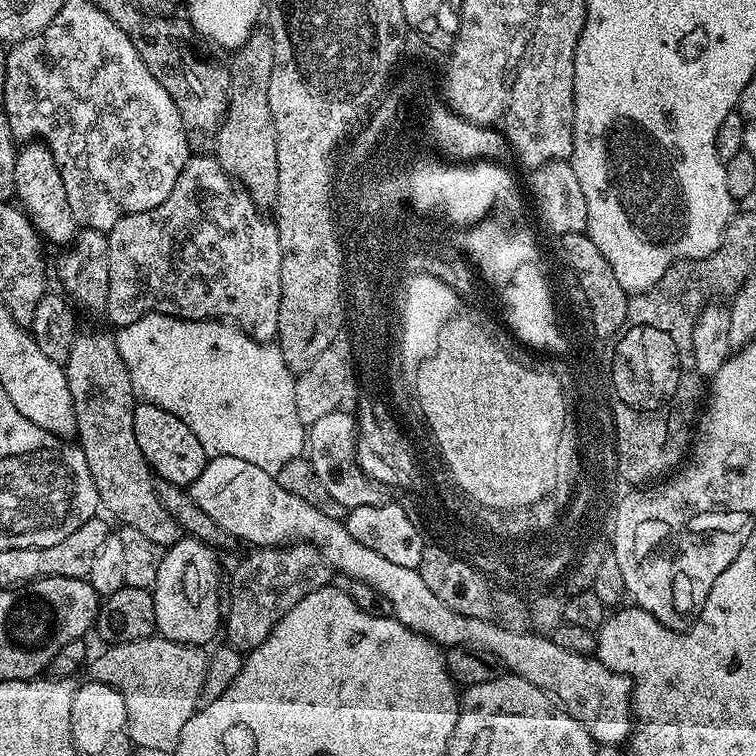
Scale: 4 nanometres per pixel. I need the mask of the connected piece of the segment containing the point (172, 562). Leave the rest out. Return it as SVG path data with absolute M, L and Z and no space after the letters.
M182 538L177 544L167 549L162 558L162 566L158 566L156 585L150 589L154 598L154 618L156 632L179 644L208 646L222 628L222 584L220 588L220 564L216 561L217 553L203 544L201 540Z

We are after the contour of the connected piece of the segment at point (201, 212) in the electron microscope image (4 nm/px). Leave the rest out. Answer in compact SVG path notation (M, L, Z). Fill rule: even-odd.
M189 155L186 166L182 166L182 174L178 174L178 182L174 182L174 190L158 206L145 212L132 212L123 216L115 226L108 229L108 258L110 278L106 306L104 312L117 329L125 328L130 322L138 322L148 312L164 312L168 316L179 316L182 320L223 320L235 322L254 340L272 342L278 330L278 306L280 305L280 275L282 274L282 250L278 242L278 230L271 219L263 216L261 209L252 201L252 196L245 188L241 188L235 179L227 176L218 163L215 155Z

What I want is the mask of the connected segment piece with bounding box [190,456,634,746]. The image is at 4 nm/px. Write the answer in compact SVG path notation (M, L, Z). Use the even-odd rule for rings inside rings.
M229 456L211 457L202 474L194 478L194 482L190 485L190 493L198 508L210 518L214 518L214 522L218 522L218 526L226 530L229 537L241 536L246 543L252 544L248 546L256 548L274 548L299 540L305 544L313 544L322 554L329 569L336 571L337 568L348 580L361 580L374 586L374 590L378 590L378 594L382 594L382 598L390 602L392 616L403 622L410 630L441 646L471 646L489 656L496 656L511 675L520 676L526 682L548 693L555 703L571 714L589 732L597 745L620 746L631 737L634 717L632 715L632 682L628 677L610 670L602 661L597 660L595 655L570 654L570 650L562 650L562 646L554 646L554 642L547 635L537 634L532 630L526 632L506 630L491 619L470 618L466 614L458 614L450 610L450 606L446 606L446 602L442 602L442 598L437 598L430 590L430 586L422 582L422 574L417 569L398 566L394 562L389 562L387 558L382 558L382 554L377 554L374 550L366 550L366 546L350 538L347 523L322 514L314 506L302 502L302 498L282 490L282 486L278 486L275 475L261 470L259 466L254 466L254 462L246 462L246 458Z

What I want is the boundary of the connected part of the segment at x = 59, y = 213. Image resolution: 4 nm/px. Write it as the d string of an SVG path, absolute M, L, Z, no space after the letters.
M28 142L17 151L14 162L14 186L15 203L27 216L35 235L41 241L49 240L52 244L71 245L76 238L78 225L74 218L74 210L70 210L70 198L66 198L66 185L62 182L62 174L47 144Z

